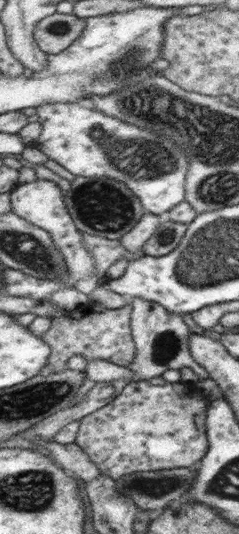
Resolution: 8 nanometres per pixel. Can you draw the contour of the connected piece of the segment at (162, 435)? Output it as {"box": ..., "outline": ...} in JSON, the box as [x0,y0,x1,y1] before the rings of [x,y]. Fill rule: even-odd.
{"box":[74,377,209,480],"outline":[[[161,377],[128,381],[112,401],[79,420],[74,442],[89,456],[99,473],[105,475],[107,479],[118,480],[121,475],[137,471],[189,467],[204,457],[208,451],[209,443],[205,441],[205,431],[201,431],[208,417],[208,402],[209,398],[190,382],[169,383],[163,381]]]}

